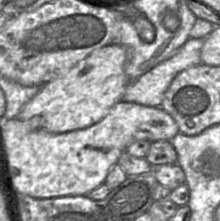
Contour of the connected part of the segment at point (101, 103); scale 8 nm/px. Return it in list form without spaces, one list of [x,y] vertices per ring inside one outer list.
[[[120,44],[93,51],[66,74],[44,84],[22,107],[17,118],[51,133],[70,132],[98,123],[123,98],[129,83],[125,74],[126,59],[126,49]]]

